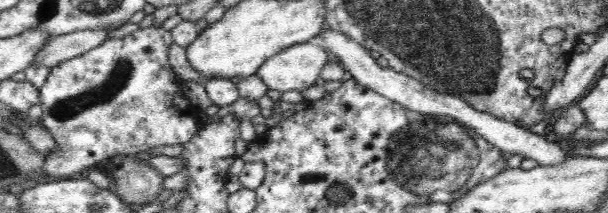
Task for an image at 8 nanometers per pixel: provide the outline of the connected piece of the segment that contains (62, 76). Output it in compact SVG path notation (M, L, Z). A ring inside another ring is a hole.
M154 25L145 29L139 28L131 34L122 38L107 38L101 45L94 47L79 55L72 57L67 61L62 61L50 68L47 76L47 81L41 86L40 103L42 104L41 122L46 127L46 130L53 136L55 142L55 149L46 157L45 165L43 165L43 173L33 175L31 179L38 179L39 181L50 181L55 179L67 179L68 175L73 173L79 174L79 171L84 171L86 167L95 166L98 162L104 159L110 159L113 155L132 155L141 153L141 151L149 151L162 145L179 145L191 141L191 138L199 131L202 125L201 117L199 116L200 109L193 106L191 101L185 97L181 85L183 79L179 74L174 72L174 69L169 64L167 58L169 47L173 44L171 32L162 27L156 28Z

